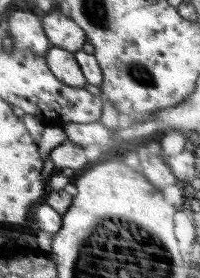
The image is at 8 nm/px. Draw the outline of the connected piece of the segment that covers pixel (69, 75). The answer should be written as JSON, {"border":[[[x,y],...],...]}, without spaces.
{"border":[[[55,46],[46,56],[52,71],[60,81],[64,81],[71,86],[90,87],[77,57],[77,52]]]}

